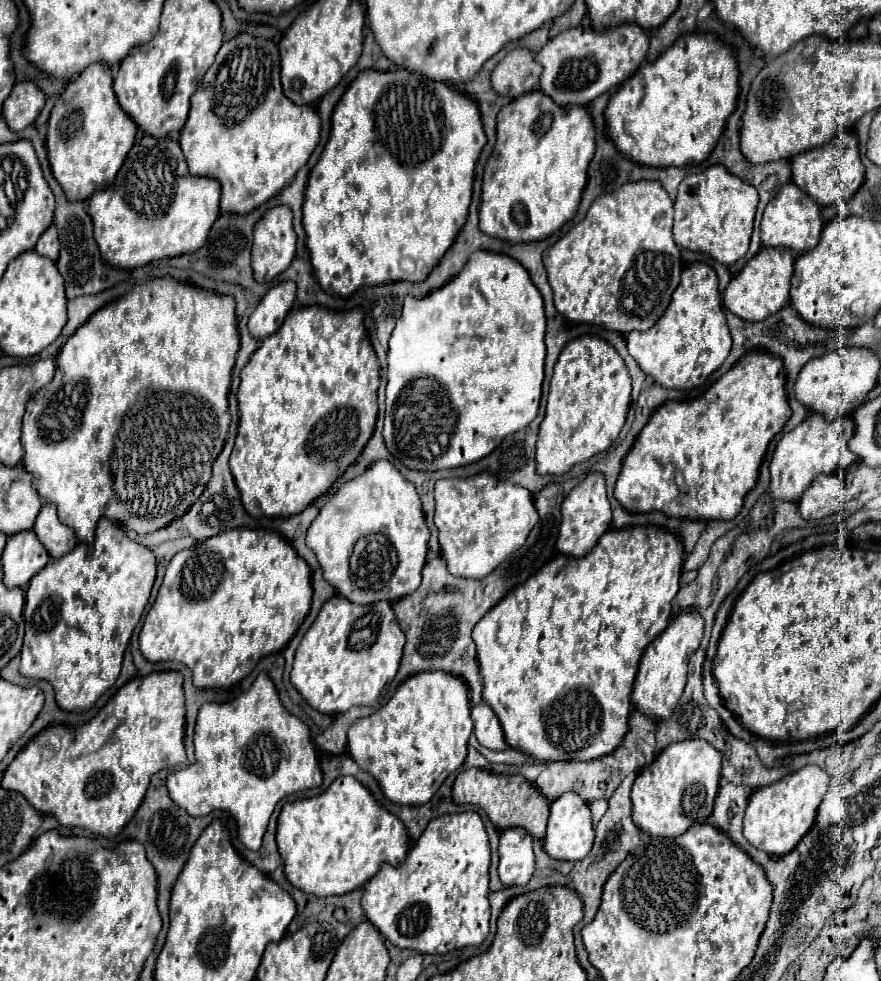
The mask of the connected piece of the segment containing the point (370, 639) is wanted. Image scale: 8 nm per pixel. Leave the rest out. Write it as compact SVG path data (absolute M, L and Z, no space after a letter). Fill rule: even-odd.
M333 596L325 602L295 652L291 684L321 714L333 716L353 706L373 706L383 688L395 678L403 646L405 634L389 602L361 606Z

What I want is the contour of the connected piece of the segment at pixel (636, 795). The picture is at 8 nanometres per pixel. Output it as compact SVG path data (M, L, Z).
M705 740L669 744L647 768L639 772L631 788L631 818L649 836L675 838L689 826L701 824L713 812L721 780L721 754Z

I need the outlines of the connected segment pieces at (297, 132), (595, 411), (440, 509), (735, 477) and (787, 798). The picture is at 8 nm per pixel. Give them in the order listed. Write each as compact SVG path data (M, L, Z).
M239 34L231 40L227 40L221 50L217 52L217 58L213 62L213 66L207 70L205 78L201 80L197 92L191 98L191 110L189 110L189 118L181 130L179 136L179 144L181 150L185 154L185 160L189 164L189 172L193 176L211 176L215 180L219 180L221 184L221 212L231 212L231 214L247 214L249 210L259 208L261 204L265 204L269 198L277 196L297 174L299 168L303 168L311 156L311 152L315 150L317 142L319 142L319 130L321 130L321 120L319 114L313 106L297 106L293 102L289 102L289 98L285 98L283 90L281 90L281 80L279 80L279 50L271 40L263 40L263 38L255 38L251 34Z
M589 334L571 340L563 348L551 378L545 418L537 434L537 474L563 474L571 470L575 464L589 460L597 452L607 450L625 424L629 404L631 404L631 378L617 350L609 342Z
M481 472L471 478L449 478L435 482L435 516L441 556L453 576L483 578L505 558L517 552L531 528L537 524L533 494L523 486L499 482L493 474Z
M753 350L745 354L727 374L723 374L703 396L695 400L669 400L659 406L635 444L623 458L615 484L615 498L627 512L663 512L671 518L687 520L733 520L745 494L755 486L759 464L773 436L785 426L791 408L785 394L785 370L781 358Z
M803 766L801 770L785 776L783 780L759 788L751 794L745 820L743 820L743 836L749 844L759 850L765 850L773 856L783 856L791 852L797 842L809 832L815 822L815 812L829 788L829 774L819 766Z

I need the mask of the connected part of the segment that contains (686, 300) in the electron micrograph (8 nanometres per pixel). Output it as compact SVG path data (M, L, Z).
M705 262L687 266L657 326L651 326L647 332L629 332L627 348L639 368L665 388L691 390L705 384L707 376L723 364L731 350L731 334L721 310L717 274L713 268Z

